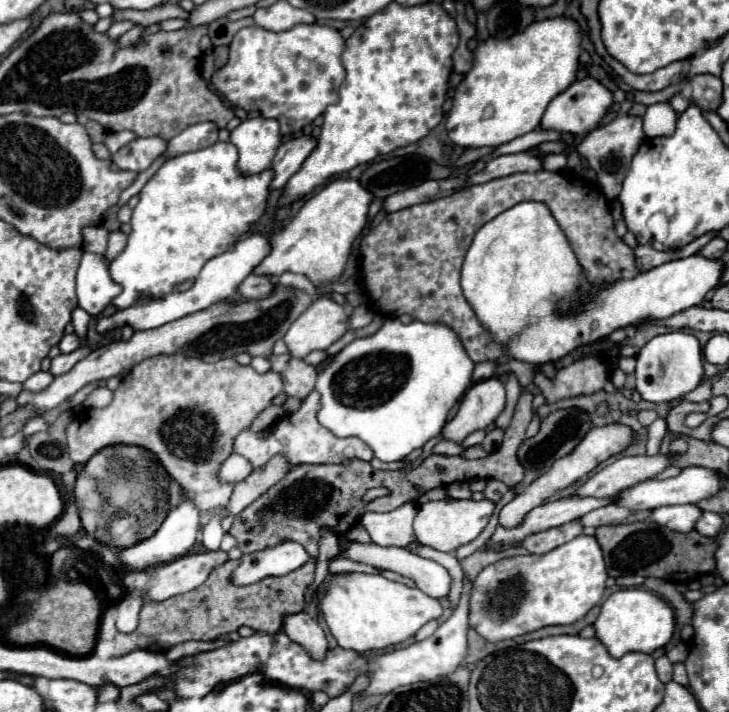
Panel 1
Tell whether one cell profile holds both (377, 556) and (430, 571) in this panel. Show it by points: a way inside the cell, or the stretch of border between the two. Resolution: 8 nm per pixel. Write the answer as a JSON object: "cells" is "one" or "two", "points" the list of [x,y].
{"cells":"one","points":[[403,563]]}

